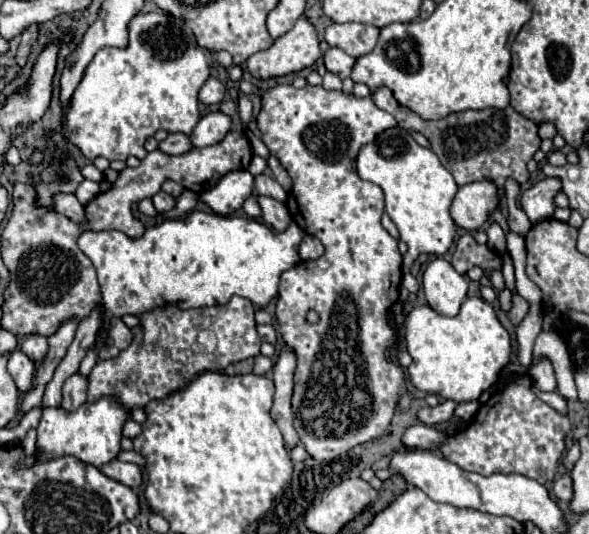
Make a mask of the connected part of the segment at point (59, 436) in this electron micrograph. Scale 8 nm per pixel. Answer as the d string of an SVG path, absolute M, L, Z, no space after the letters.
M105 396L93 404L85 402L75 412L65 412L63 408L45 408L37 426L37 458L41 462L47 462L49 458L71 454L95 468L101 468L119 454L121 428L125 420L127 412L111 396Z

